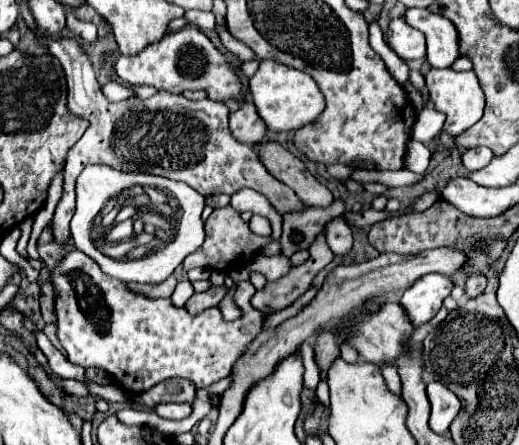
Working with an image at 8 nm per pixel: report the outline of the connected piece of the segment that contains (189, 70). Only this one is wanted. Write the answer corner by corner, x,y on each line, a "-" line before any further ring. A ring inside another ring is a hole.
193,25
181,31
167,33
161,41
151,43
139,55
121,55
115,69
117,75
129,85
153,85
157,91
167,91
175,95
181,95
183,91
205,89
209,93
209,99
213,101
243,97
243,85
235,69
215,49
215,45

